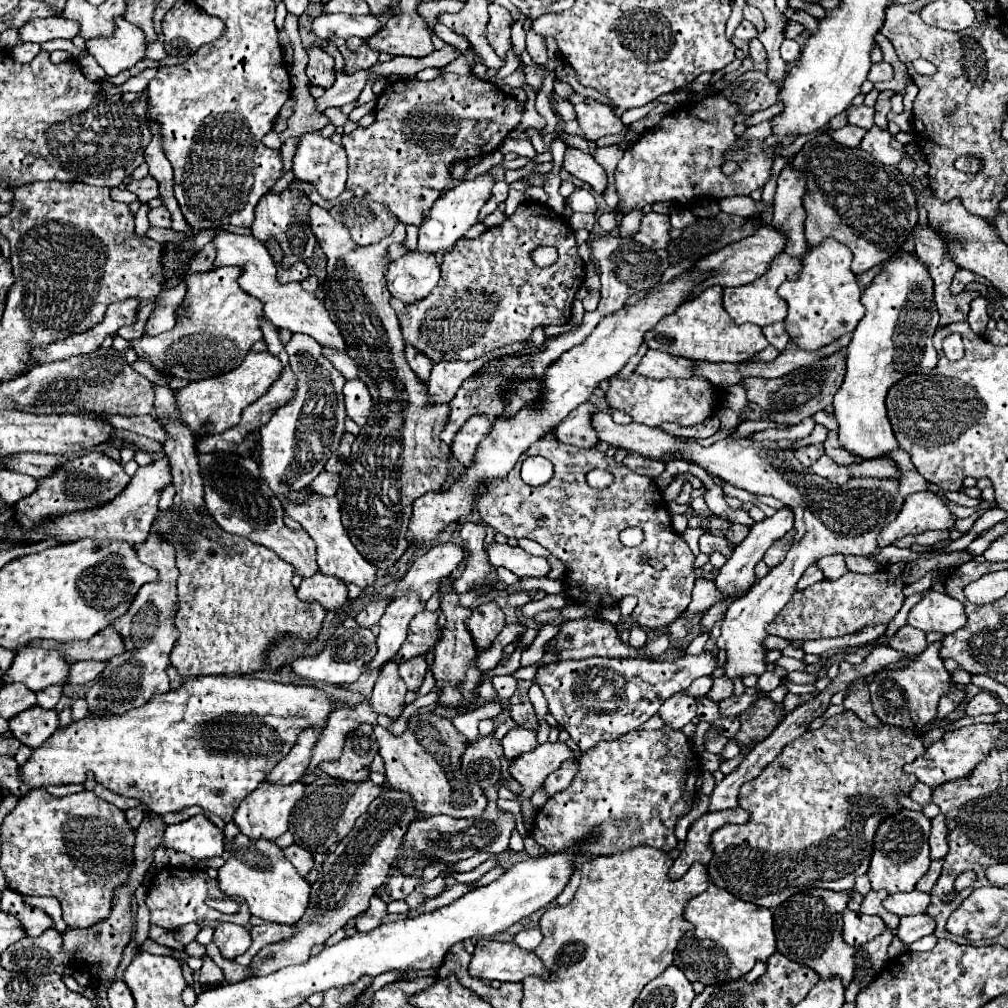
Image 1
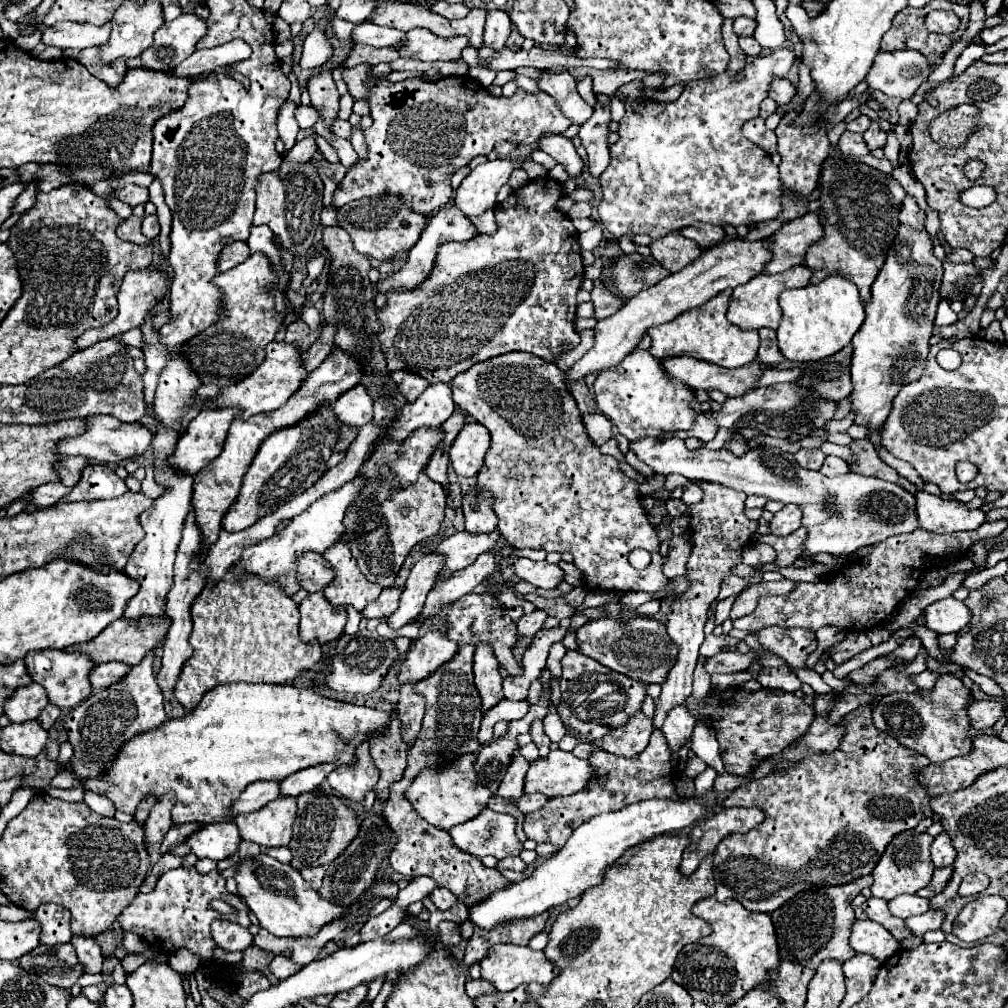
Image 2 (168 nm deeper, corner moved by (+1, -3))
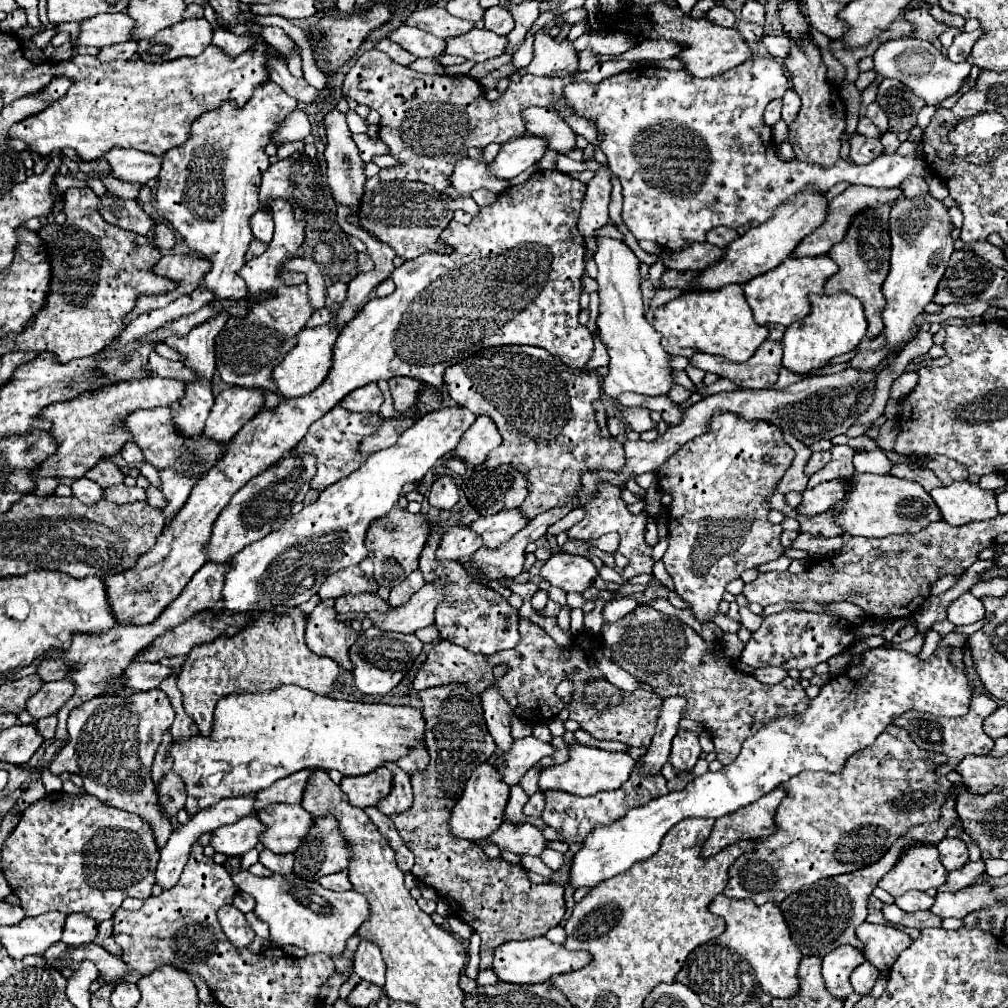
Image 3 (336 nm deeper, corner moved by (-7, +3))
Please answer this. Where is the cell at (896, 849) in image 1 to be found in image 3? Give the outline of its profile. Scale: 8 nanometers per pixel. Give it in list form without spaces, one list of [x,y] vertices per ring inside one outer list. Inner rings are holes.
[[[914,846],[906,850],[878,886],[892,896],[902,896],[908,890],[938,888],[946,882],[946,874],[946,868],[938,860],[936,846]]]

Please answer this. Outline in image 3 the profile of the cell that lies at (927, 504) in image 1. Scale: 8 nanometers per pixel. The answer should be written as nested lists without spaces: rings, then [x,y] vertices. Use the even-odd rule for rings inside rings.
[[[968,480],[934,488],[930,496],[950,526],[962,526],[976,520],[992,520],[998,516],[996,494]]]

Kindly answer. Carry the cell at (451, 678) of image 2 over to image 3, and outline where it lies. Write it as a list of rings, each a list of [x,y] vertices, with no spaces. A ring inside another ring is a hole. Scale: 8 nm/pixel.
[[[450,684],[450,686],[428,688],[428,690],[418,692],[418,696],[424,704],[422,714],[426,720],[426,748],[430,754],[430,764],[426,772],[416,772],[412,776],[412,790],[414,790],[412,808],[400,816],[392,816],[392,822],[396,824],[396,830],[402,836],[408,850],[416,856],[416,862],[412,866],[412,874],[416,876],[416,880],[420,884],[434,888],[438,896],[448,902],[452,914],[464,920],[482,938],[480,970],[486,970],[486,968],[492,968],[496,946],[510,942],[510,940],[526,940],[534,936],[544,936],[550,928],[562,922],[564,912],[566,912],[564,886],[556,882],[532,884],[526,876],[526,870],[520,864],[510,864],[504,858],[488,858],[478,844],[454,838],[450,834],[450,828],[448,828],[450,810],[456,806],[458,798],[462,796],[462,790],[470,774],[474,772],[474,768],[492,758],[492,754],[496,752],[496,744],[488,734],[488,728],[482,716],[480,698],[474,696],[470,690],[466,690],[464,686]]]

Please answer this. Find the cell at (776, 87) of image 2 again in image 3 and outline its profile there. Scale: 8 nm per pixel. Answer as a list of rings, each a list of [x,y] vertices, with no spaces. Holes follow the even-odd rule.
[[[788,90],[782,100],[784,100],[784,106],[782,106],[782,120],[790,126],[790,124],[794,122],[794,116],[798,116],[800,98],[798,98],[798,94],[794,94],[794,90]]]

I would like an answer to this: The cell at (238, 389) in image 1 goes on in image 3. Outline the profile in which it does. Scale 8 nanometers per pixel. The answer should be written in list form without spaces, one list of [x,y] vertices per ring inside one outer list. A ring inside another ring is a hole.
[[[332,324],[304,328],[298,334],[298,344],[290,350],[290,354],[286,354],[284,362],[274,368],[274,382],[278,386],[278,392],[286,398],[296,398],[296,396],[310,394],[316,386],[320,386],[332,368],[332,350],[338,336],[340,330]]]

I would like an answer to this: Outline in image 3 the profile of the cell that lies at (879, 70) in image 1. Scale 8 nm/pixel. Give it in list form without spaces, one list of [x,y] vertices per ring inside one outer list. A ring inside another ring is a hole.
[[[904,38],[904,40],[884,42],[874,54],[874,68],[880,76],[900,80],[904,86],[912,88],[920,98],[926,100],[926,104],[940,106],[942,100],[960,92],[972,66],[968,62],[960,62],[960,64],[950,62],[948,58],[942,56],[942,52],[936,46],[932,46],[926,40]]]

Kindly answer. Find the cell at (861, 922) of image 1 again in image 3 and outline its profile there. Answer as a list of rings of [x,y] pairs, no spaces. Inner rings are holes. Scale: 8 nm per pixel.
[[[864,922],[856,928],[856,936],[864,944],[864,956],[880,972],[888,972],[902,950],[912,944],[912,938],[892,926],[876,926]]]

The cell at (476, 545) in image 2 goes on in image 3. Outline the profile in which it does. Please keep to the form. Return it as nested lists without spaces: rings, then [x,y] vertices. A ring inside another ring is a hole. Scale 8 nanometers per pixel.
[[[520,508],[500,510],[500,512],[494,514],[494,516],[478,518],[478,520],[472,524],[472,530],[482,536],[484,546],[496,548],[496,546],[504,544],[506,540],[510,540],[516,532],[520,532],[520,530],[530,522],[530,518],[524,518],[524,516],[526,516],[526,514],[522,514]]]

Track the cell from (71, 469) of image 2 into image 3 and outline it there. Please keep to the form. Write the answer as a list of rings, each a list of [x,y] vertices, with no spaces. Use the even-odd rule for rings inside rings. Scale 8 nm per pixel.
[[[108,458],[100,460],[98,466],[90,468],[90,470],[86,472],[86,478],[98,482],[102,488],[110,488],[110,486],[114,486],[114,484],[122,484],[122,482],[124,482],[124,474],[122,474],[120,468],[118,468],[114,462],[110,462]]]

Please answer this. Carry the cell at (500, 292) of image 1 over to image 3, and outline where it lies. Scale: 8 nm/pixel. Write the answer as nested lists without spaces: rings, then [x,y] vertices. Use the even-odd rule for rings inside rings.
[[[538,170],[524,184],[506,188],[490,206],[482,206],[478,216],[474,216],[468,226],[452,220],[442,232],[442,240],[454,248],[454,254],[442,256],[426,252],[420,258],[408,260],[396,268],[392,272],[396,290],[386,298],[370,300],[364,310],[360,310],[342,330],[334,348],[334,364],[328,378],[310,394],[290,398],[276,410],[264,408],[246,426],[242,426],[242,430],[232,438],[226,456],[218,460],[218,464],[200,482],[196,482],[190,500],[186,500],[186,506],[178,510],[178,518],[174,518],[170,526],[164,526],[162,534],[156,538],[156,544],[146,554],[142,554],[142,558],[138,558],[134,570],[102,578],[106,582],[106,596],[110,598],[110,608],[114,610],[118,624],[154,622],[162,610],[180,596],[190,578],[206,564],[204,546],[218,514],[230,502],[232,494],[236,494],[250,478],[278,462],[284,452],[288,454],[304,438],[310,424],[332,410],[352,390],[380,378],[388,380],[394,376],[416,378],[428,386],[440,388],[444,370],[448,366],[458,364],[462,358],[468,358],[486,346],[506,344],[540,346],[558,356],[566,366],[584,368],[594,350],[594,340],[588,328],[578,322],[578,300],[582,294],[580,276],[584,272],[586,246],[576,224],[584,194],[586,184],[580,180],[574,180],[558,170]]]

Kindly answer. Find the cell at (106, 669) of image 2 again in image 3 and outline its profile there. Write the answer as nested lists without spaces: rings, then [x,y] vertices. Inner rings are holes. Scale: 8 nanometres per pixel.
[[[134,660],[126,670],[124,670],[124,684],[128,690],[136,692],[146,692],[152,688],[158,688],[158,684],[168,678],[174,670],[166,668],[162,664],[150,664],[150,662],[138,662]]]

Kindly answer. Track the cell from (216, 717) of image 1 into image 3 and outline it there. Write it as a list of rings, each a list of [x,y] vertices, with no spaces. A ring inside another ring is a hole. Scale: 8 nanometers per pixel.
[[[282,686],[264,694],[232,694],[216,704],[212,736],[194,736],[184,742],[170,746],[174,758],[174,772],[182,776],[188,792],[186,810],[194,816],[196,812],[216,804],[222,798],[236,798],[242,794],[254,794],[276,780],[286,778],[304,768],[338,770],[344,776],[362,776],[384,766],[386,762],[396,762],[406,756],[418,742],[422,742],[426,732],[426,722],[420,710],[408,706],[388,706],[388,704],[362,704],[344,702],[328,696],[310,694],[310,690],[298,686]]]

